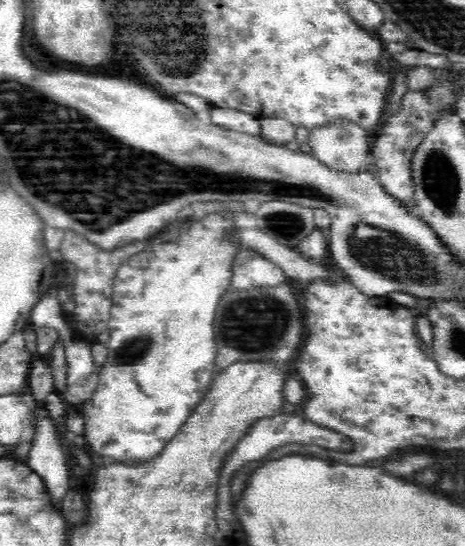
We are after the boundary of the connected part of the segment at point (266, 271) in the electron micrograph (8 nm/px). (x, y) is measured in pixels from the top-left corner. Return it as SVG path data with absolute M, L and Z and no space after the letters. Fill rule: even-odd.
M245 248L235 257L232 289L251 289L255 285L277 285L286 280L286 273L273 260L253 249Z

